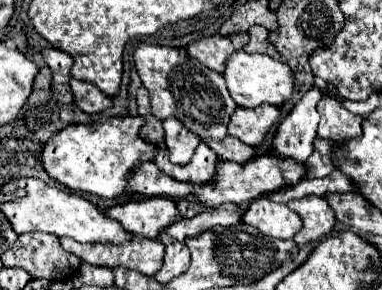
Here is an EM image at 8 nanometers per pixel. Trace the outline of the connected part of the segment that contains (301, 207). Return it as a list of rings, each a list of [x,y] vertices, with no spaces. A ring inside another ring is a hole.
[[[307,195],[301,199],[293,199],[287,203],[291,211],[295,211],[303,219],[303,229],[295,237],[297,245],[307,245],[313,241],[321,241],[335,227],[335,213],[329,207],[325,197]]]

